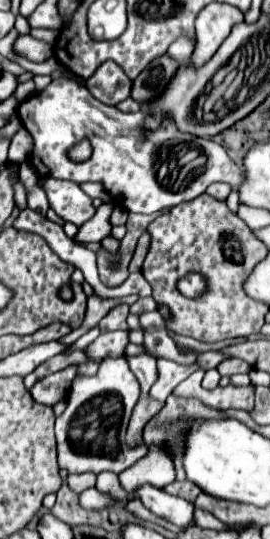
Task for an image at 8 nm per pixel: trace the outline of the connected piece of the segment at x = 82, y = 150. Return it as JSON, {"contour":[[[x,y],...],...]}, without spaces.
{"contour":[[[83,139],[79,145],[71,147],[71,151],[67,151],[67,157],[73,161],[73,163],[83,163],[91,157],[91,145],[87,139]]]}

